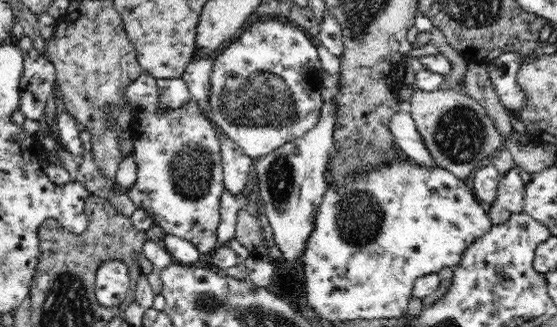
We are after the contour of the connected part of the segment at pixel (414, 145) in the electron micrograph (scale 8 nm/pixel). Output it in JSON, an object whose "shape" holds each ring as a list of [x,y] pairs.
{"shape":[[[397,111],[389,122],[389,130],[393,133],[395,146],[397,146],[406,157],[411,158],[417,164],[423,166],[438,166],[435,159],[431,157],[429,150],[425,148],[423,137],[419,135],[417,125],[410,113]]]}

